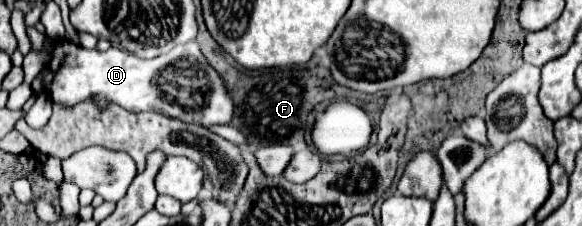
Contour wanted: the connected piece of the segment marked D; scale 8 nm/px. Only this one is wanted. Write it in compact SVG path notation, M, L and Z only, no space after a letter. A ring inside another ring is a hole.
M57 40L41 74L45 90L49 90L49 94L53 90L53 102L65 108L93 100L103 110L117 104L129 112L153 110L169 118L201 126L227 124L233 114L233 102L223 88L223 80L219 80L217 72L207 64L195 40L151 60L141 60L119 48L99 52L81 48L69 40Z

